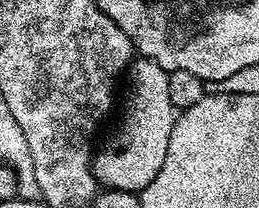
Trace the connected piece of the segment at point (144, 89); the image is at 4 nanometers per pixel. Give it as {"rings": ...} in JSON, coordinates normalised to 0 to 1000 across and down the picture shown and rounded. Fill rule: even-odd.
{"rings":[[[525,274],[498,322],[506,457],[459,548],[444,630],[359,740],[371,880],[421,913],[552,913],[606,846],[653,721],[653,654],[683,563],[683,524],[653,471],[653,351],[583,279]]]}

